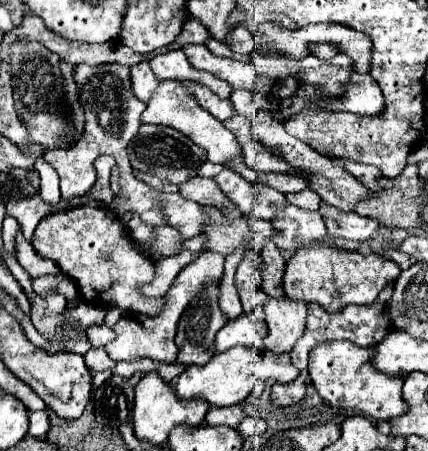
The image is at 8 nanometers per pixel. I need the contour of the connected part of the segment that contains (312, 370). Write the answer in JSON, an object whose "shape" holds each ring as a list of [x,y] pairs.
{"shape":[[[330,341],[320,343],[310,351],[308,373],[312,385],[320,393],[320,397],[338,409],[350,409],[354,413],[364,413],[374,421],[390,421],[394,417],[408,413],[408,403],[402,397],[402,379],[388,377],[376,369],[372,369],[370,359],[374,355],[374,347],[362,349],[350,341]]]}

